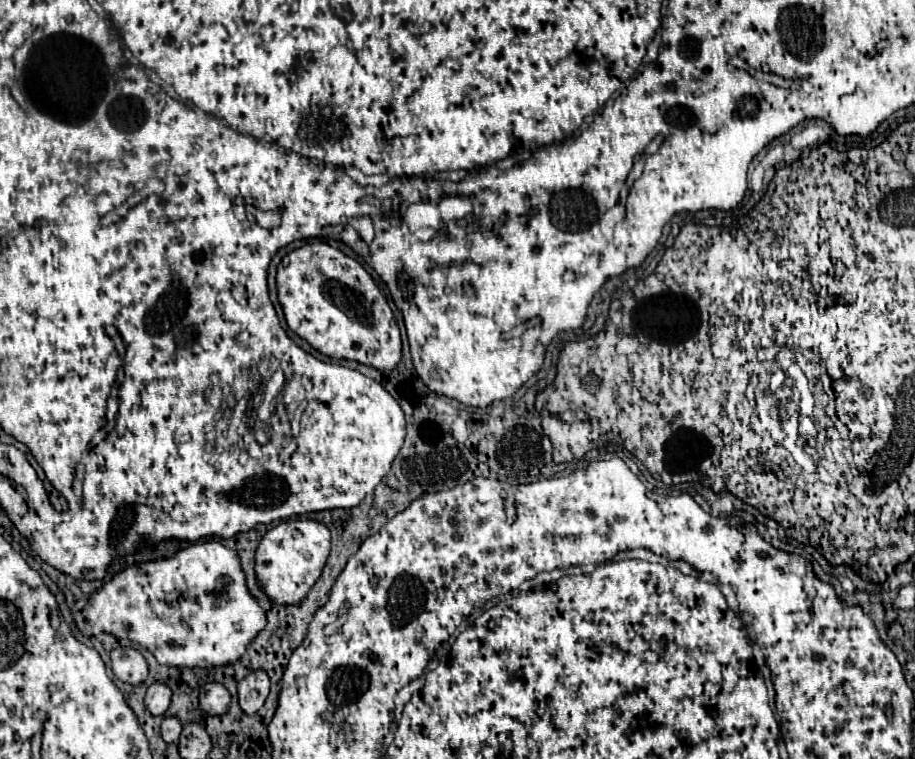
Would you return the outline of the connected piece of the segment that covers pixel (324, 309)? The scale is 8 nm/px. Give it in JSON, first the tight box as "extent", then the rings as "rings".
{"extent":[277,241,401,371],"rings":[[[315,241],[287,253],[277,267],[277,297],[289,329],[319,353],[331,359],[359,361],[379,371],[391,371],[401,361],[401,337],[397,325],[393,323],[393,311],[389,309],[385,295],[379,291],[363,265],[347,257],[343,251],[323,241]]]}

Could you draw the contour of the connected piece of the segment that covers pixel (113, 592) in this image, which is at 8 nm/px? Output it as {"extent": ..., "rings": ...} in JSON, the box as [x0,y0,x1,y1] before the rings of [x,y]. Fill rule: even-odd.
{"extent":[81,541,267,669],"rings":[[[217,541],[191,543],[189,547],[175,551],[171,557],[141,563],[141,569],[123,569],[87,599],[81,615],[95,631],[131,639],[151,651],[157,663],[177,669],[225,667],[239,661],[249,643],[267,623],[265,609],[249,593],[239,553]]]}

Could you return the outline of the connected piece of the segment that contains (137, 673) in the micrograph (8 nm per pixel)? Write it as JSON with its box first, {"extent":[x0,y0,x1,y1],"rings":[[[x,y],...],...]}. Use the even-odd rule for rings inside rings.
{"extent":[111,647,147,685],"rings":[[[119,647],[111,651],[111,669],[115,677],[123,683],[139,685],[147,679],[147,663],[143,655],[133,647]]]}

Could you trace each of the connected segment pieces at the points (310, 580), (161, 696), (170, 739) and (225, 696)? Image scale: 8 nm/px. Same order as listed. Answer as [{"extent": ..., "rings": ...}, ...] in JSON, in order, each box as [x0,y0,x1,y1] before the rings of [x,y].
[{"extent":[255,519,331,605],"rings":[[[291,519],[269,529],[255,555],[255,571],[265,593],[281,605],[299,603],[321,575],[331,549],[329,529],[313,519]]]},{"extent":[145,683,171,717],"rings":[[[163,683],[149,685],[147,695],[145,695],[145,709],[151,715],[161,715],[163,717],[167,713],[169,701],[171,701],[171,689],[167,689],[167,685],[163,685]]]},{"extent":[161,715,183,743],"rings":[[[171,715],[163,717],[161,737],[163,737],[165,743],[177,743],[177,739],[179,739],[179,735],[181,735],[181,729],[183,729],[183,727],[181,727],[181,723],[179,723],[177,717],[171,717]]]},{"extent":[199,683,231,715],"rings":[[[207,683],[201,687],[199,705],[207,715],[223,715],[231,701],[229,691],[223,683]]]}]

